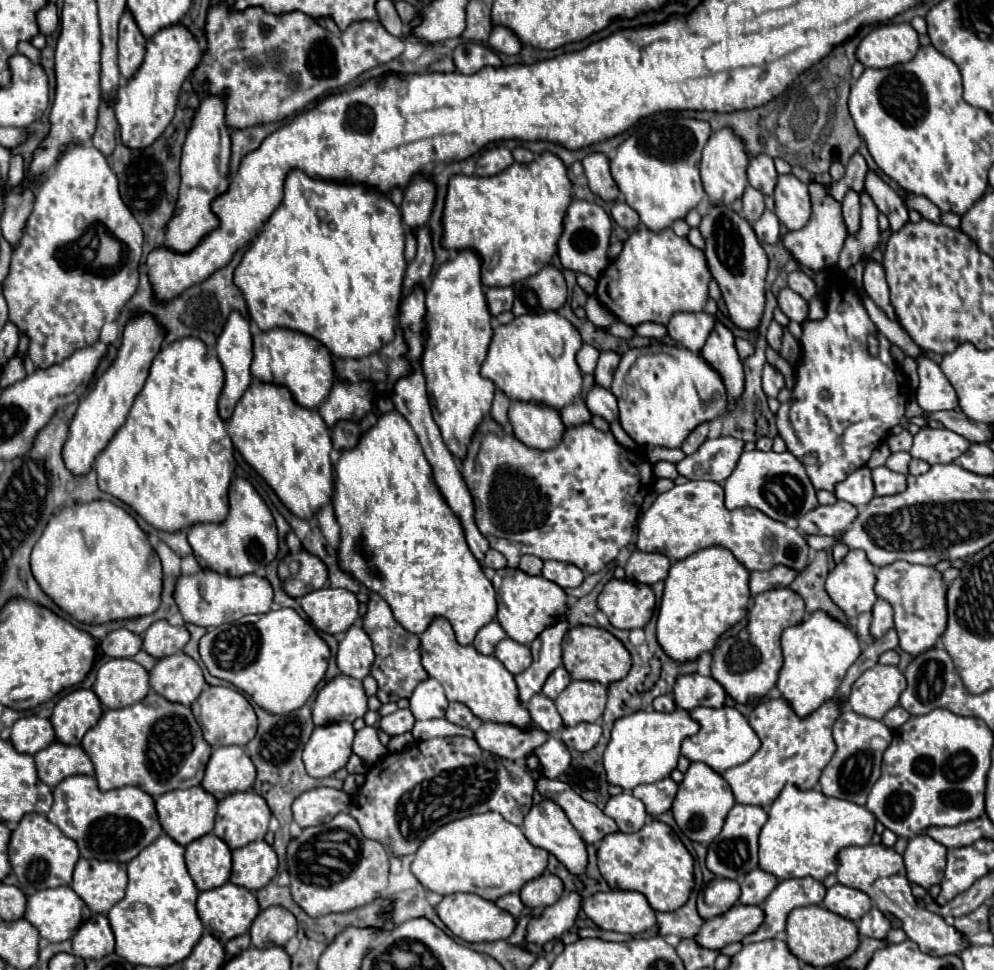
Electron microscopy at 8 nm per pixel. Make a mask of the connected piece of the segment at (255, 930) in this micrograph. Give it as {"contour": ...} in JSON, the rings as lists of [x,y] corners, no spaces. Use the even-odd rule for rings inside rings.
{"contour":[[[282,906],[266,908],[250,926],[250,938],[256,948],[284,946],[292,936],[296,936],[296,918]]]}

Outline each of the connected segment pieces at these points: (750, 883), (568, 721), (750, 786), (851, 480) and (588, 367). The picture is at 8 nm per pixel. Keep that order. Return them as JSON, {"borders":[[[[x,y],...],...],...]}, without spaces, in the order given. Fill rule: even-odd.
{"borders":[[[[756,868],[750,874],[746,874],[744,882],[742,882],[742,894],[740,894],[740,904],[748,904],[748,906],[760,906],[768,894],[774,890],[774,886],[778,884],[776,876]]],[[[572,680],[556,700],[556,708],[566,726],[596,722],[606,706],[606,686],[598,682]]],[[[782,698],[758,704],[748,716],[748,722],[762,742],[760,750],[748,762],[738,764],[722,774],[732,788],[736,802],[768,808],[788,780],[794,782],[800,790],[812,790],[818,784],[824,766],[830,762],[836,750],[832,726],[838,714],[840,714],[838,700],[824,702],[808,718],[798,718],[790,704]]],[[[866,466],[854,470],[842,482],[838,482],[838,486],[834,488],[834,494],[838,500],[850,502],[854,506],[868,504],[874,498],[874,482],[872,482],[870,470]]],[[[584,344],[584,346],[578,350],[576,362],[578,362],[582,374],[592,374],[592,372],[594,372],[594,366],[596,366],[596,362],[598,362],[598,356],[600,356],[600,352],[598,352],[594,346],[590,346],[590,344]]]]}

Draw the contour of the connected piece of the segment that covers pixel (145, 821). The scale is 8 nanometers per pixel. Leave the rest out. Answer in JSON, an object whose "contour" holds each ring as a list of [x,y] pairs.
{"contour":[[[70,776],[70,778],[64,778],[54,788],[54,794],[56,794],[56,798],[48,812],[48,820],[52,824],[56,824],[68,838],[72,838],[78,844],[80,856],[84,856],[84,858],[112,860],[112,862],[126,864],[132,858],[136,858],[148,844],[152,844],[162,834],[162,826],[158,822],[152,796],[148,796],[144,790],[140,790],[136,786],[124,786],[124,788],[102,792],[98,788],[94,776]]]}

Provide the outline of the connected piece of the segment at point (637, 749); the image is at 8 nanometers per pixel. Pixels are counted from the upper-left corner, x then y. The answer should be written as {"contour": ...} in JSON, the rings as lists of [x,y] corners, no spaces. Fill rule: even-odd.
{"contour":[[[676,708],[670,714],[656,710],[638,710],[626,718],[618,718],[612,728],[610,744],[604,752],[604,768],[610,784],[622,786],[624,790],[634,790],[638,784],[658,782],[668,778],[678,764],[680,744],[686,736],[692,736],[700,730],[698,722],[690,718],[690,712]]]}

